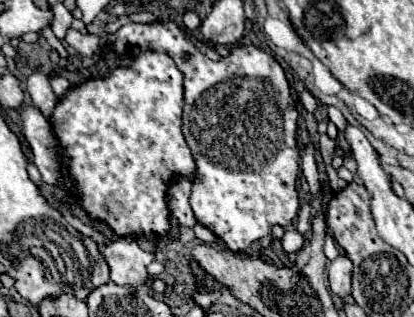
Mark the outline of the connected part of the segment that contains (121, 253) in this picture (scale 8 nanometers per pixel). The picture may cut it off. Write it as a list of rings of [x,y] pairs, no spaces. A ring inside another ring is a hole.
[[[117,239],[103,247],[105,261],[111,263],[111,279],[119,279],[125,275],[125,285],[141,285],[147,283],[147,265],[155,259],[153,253],[141,249],[135,239]],[[141,265],[141,271],[137,267]]]

